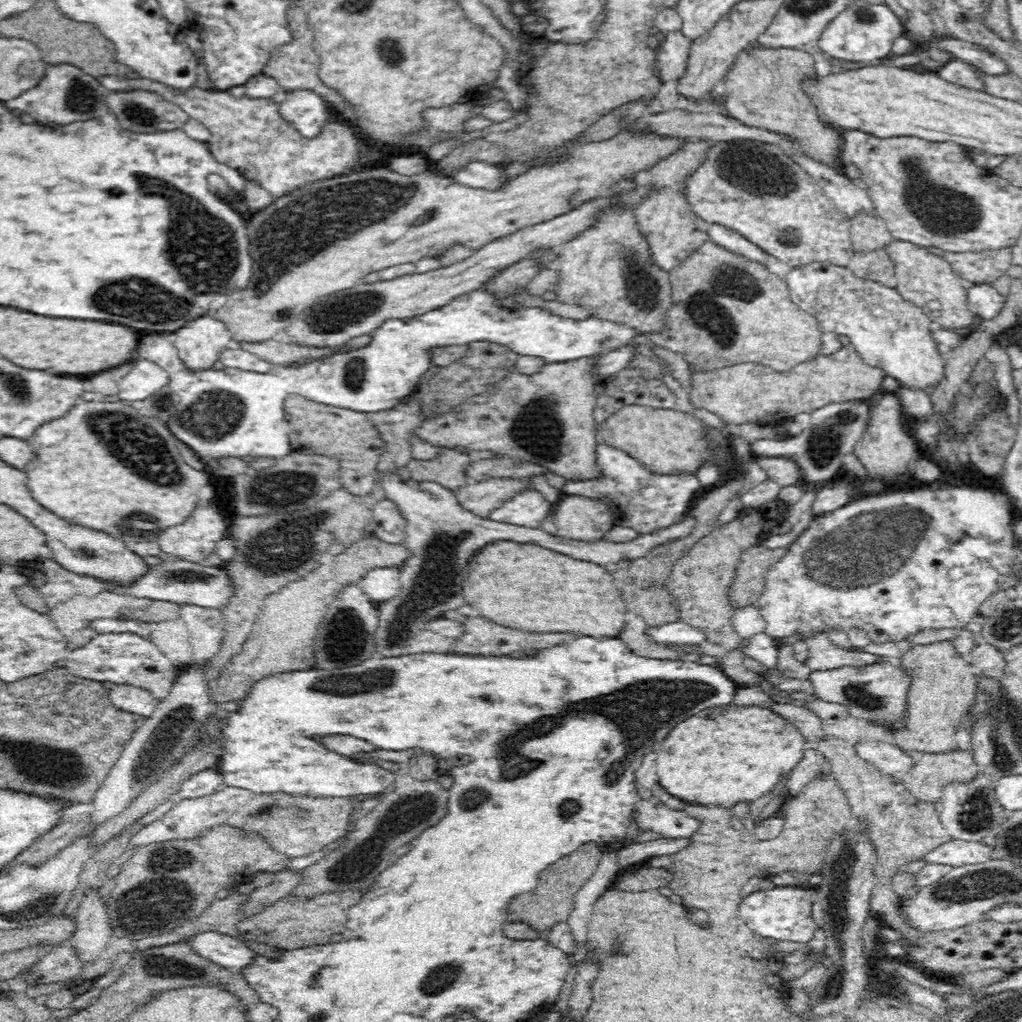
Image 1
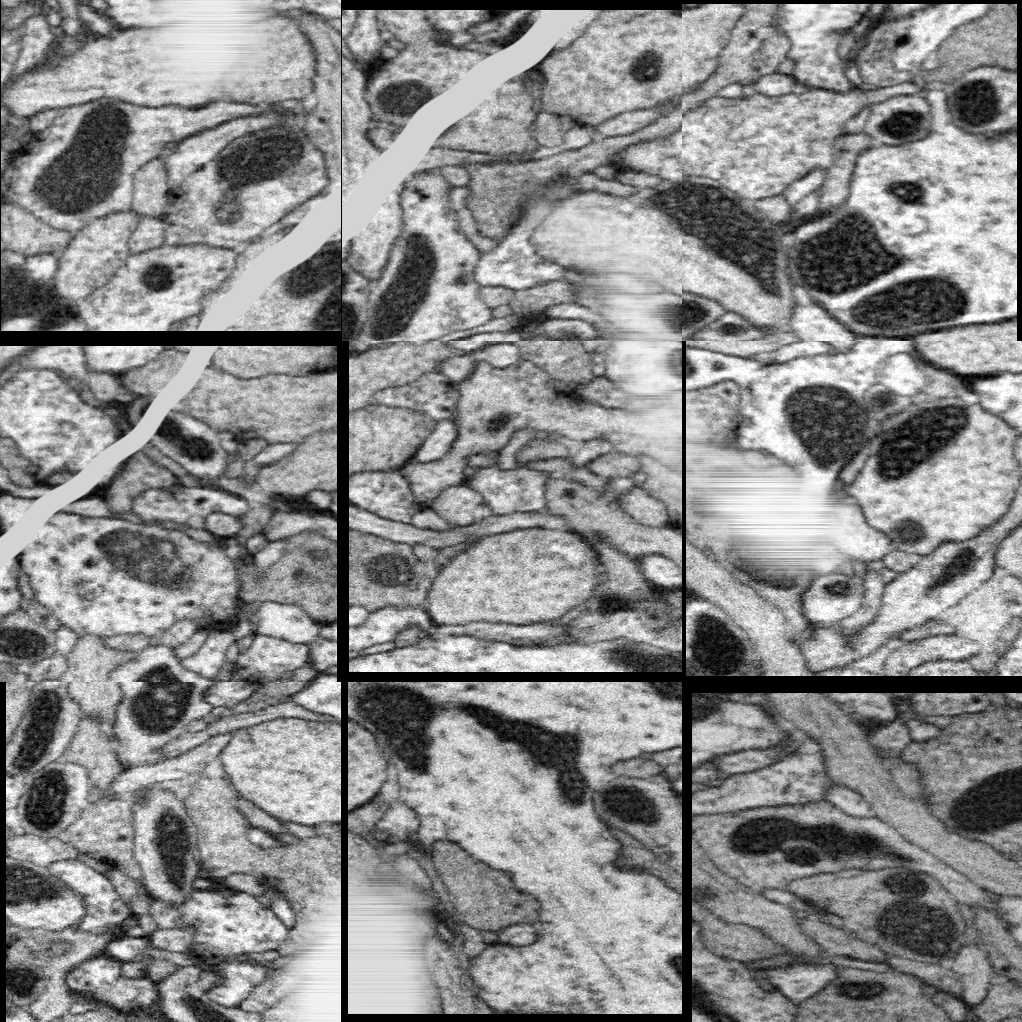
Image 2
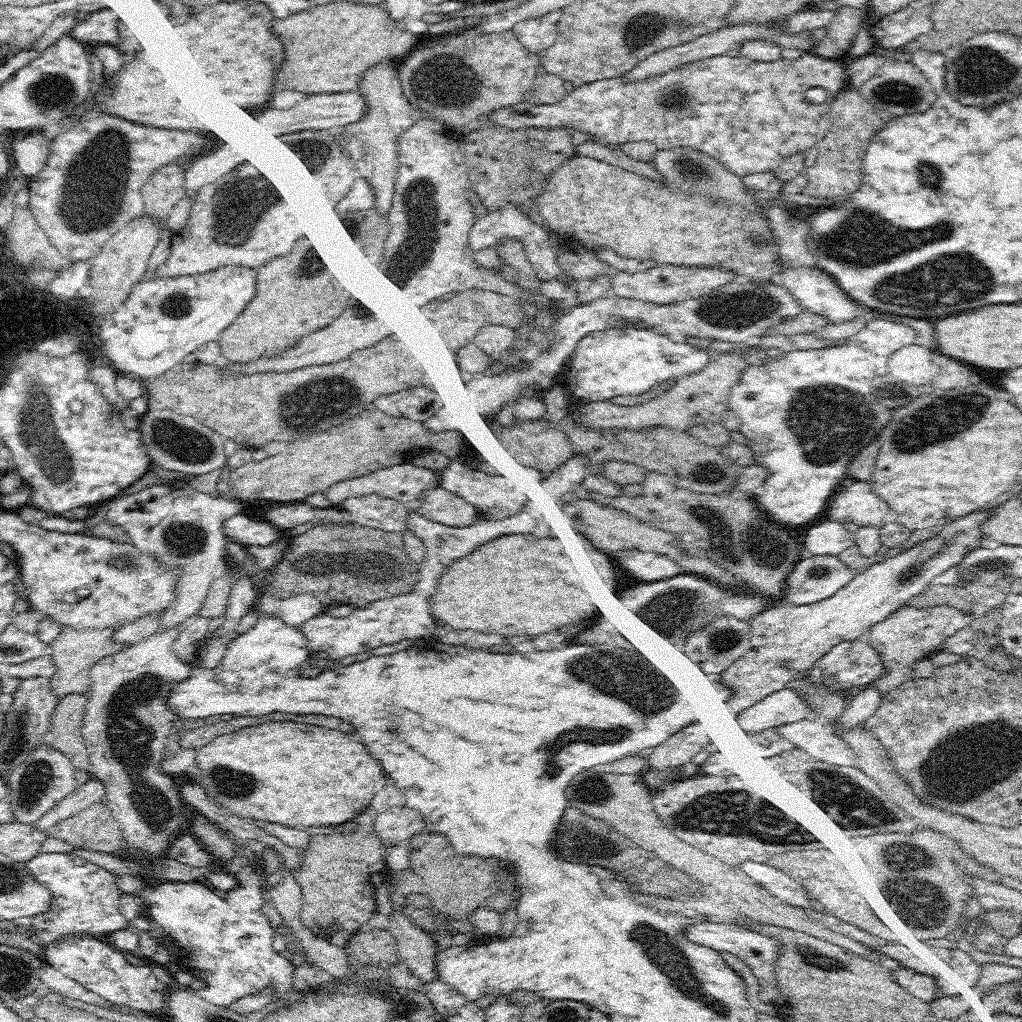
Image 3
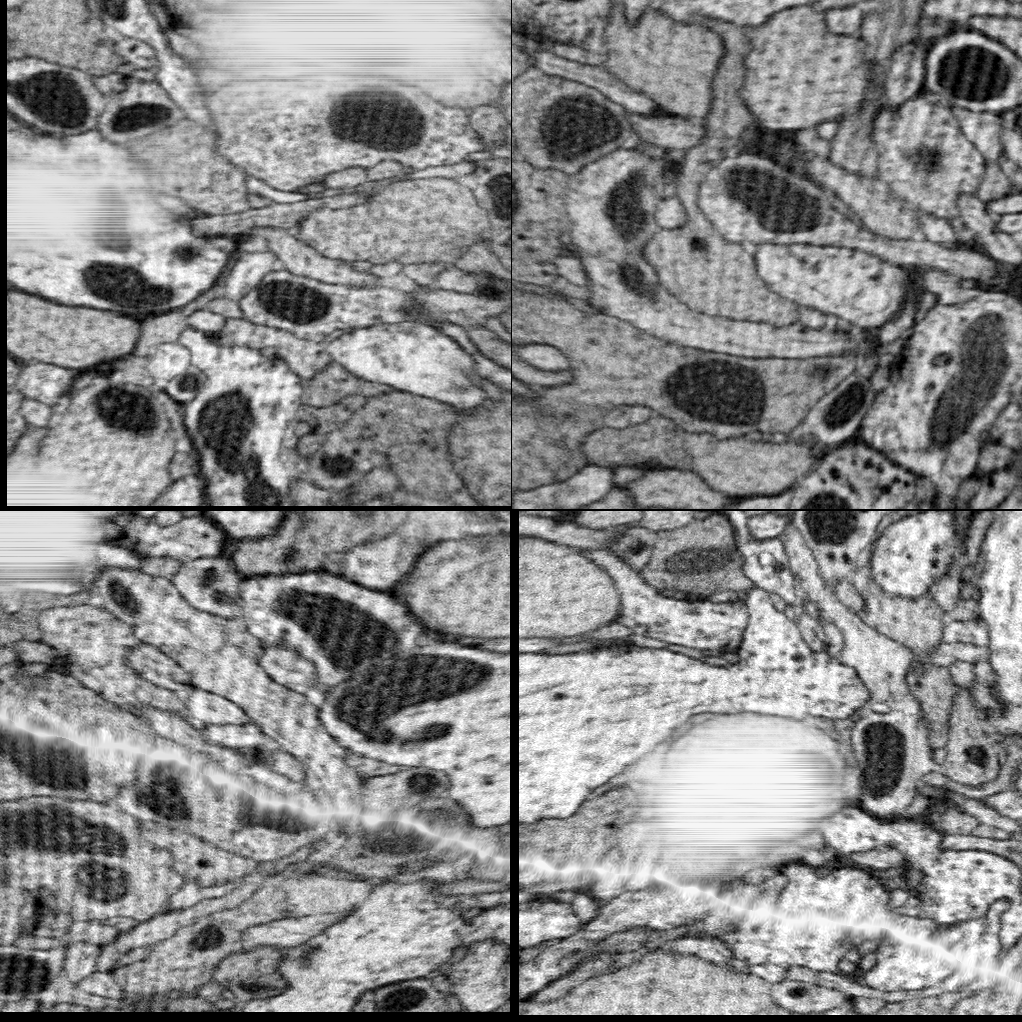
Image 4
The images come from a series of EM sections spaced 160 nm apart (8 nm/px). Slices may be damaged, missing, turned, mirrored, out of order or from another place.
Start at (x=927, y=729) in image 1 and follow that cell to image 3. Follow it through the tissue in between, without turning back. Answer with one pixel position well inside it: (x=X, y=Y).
(x=76, y=652)

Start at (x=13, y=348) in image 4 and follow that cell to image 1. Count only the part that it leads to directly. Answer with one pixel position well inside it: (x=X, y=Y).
(x=83, y=348)

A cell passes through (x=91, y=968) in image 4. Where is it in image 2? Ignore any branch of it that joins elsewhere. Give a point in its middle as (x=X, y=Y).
(x=972, y=966)

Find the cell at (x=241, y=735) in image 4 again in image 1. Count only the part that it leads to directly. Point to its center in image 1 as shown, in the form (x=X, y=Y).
(x=204, y=783)

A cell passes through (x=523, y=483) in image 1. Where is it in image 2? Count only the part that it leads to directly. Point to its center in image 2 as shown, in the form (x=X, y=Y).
(x=851, y=761)

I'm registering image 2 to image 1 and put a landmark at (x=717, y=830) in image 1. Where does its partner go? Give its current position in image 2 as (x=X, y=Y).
(x=307, y=845)

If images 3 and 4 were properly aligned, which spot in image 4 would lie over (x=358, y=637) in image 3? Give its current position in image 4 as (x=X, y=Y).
(x=698, y=634)

